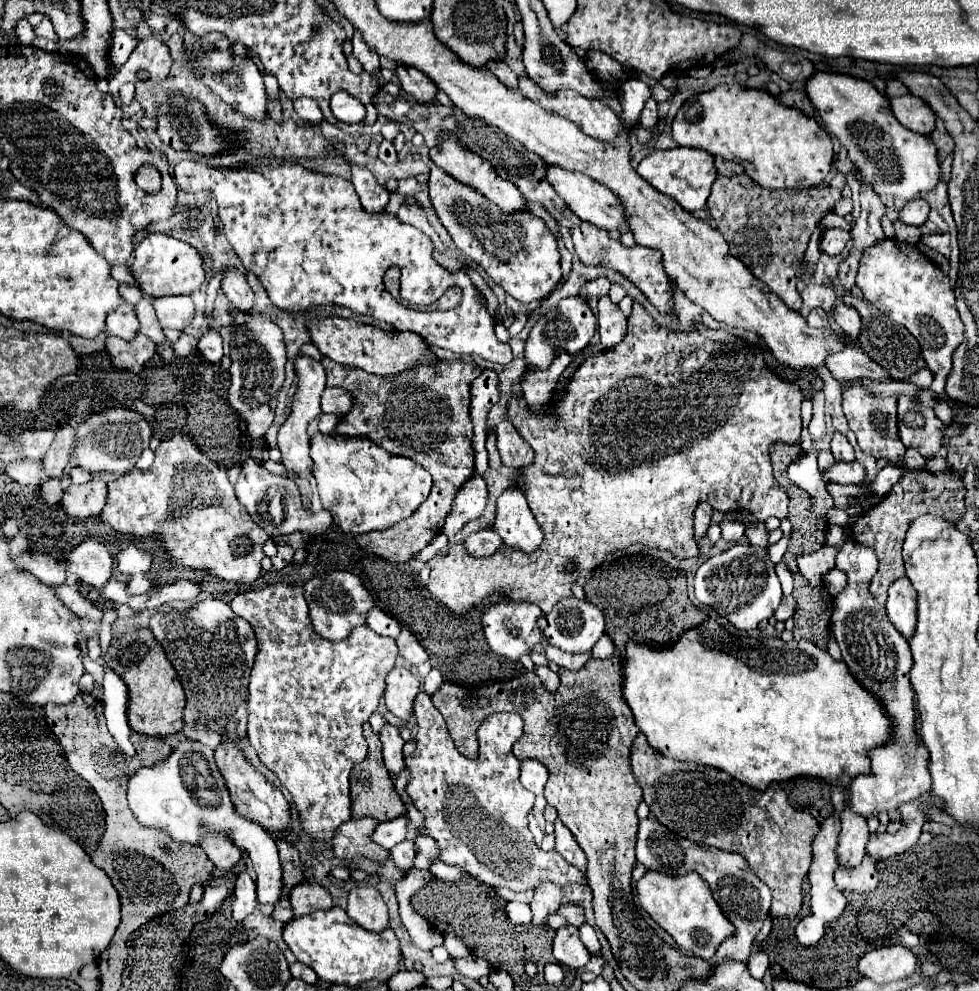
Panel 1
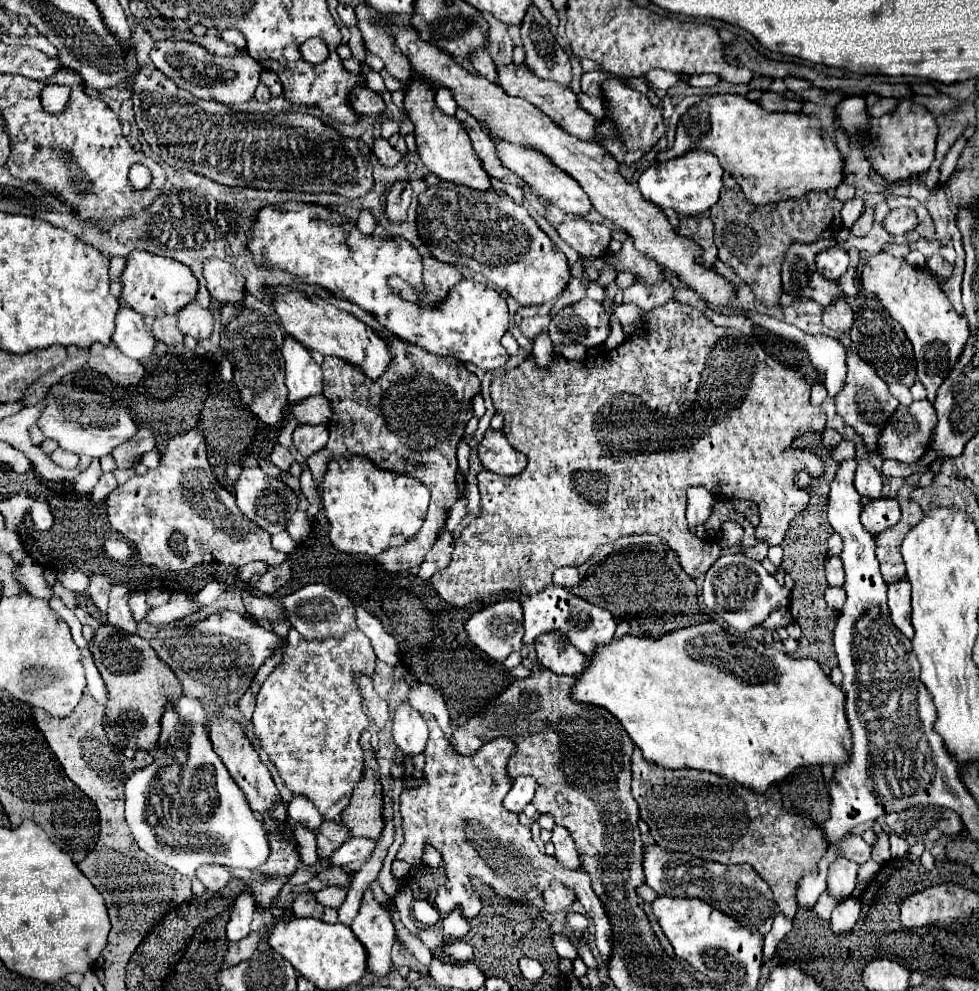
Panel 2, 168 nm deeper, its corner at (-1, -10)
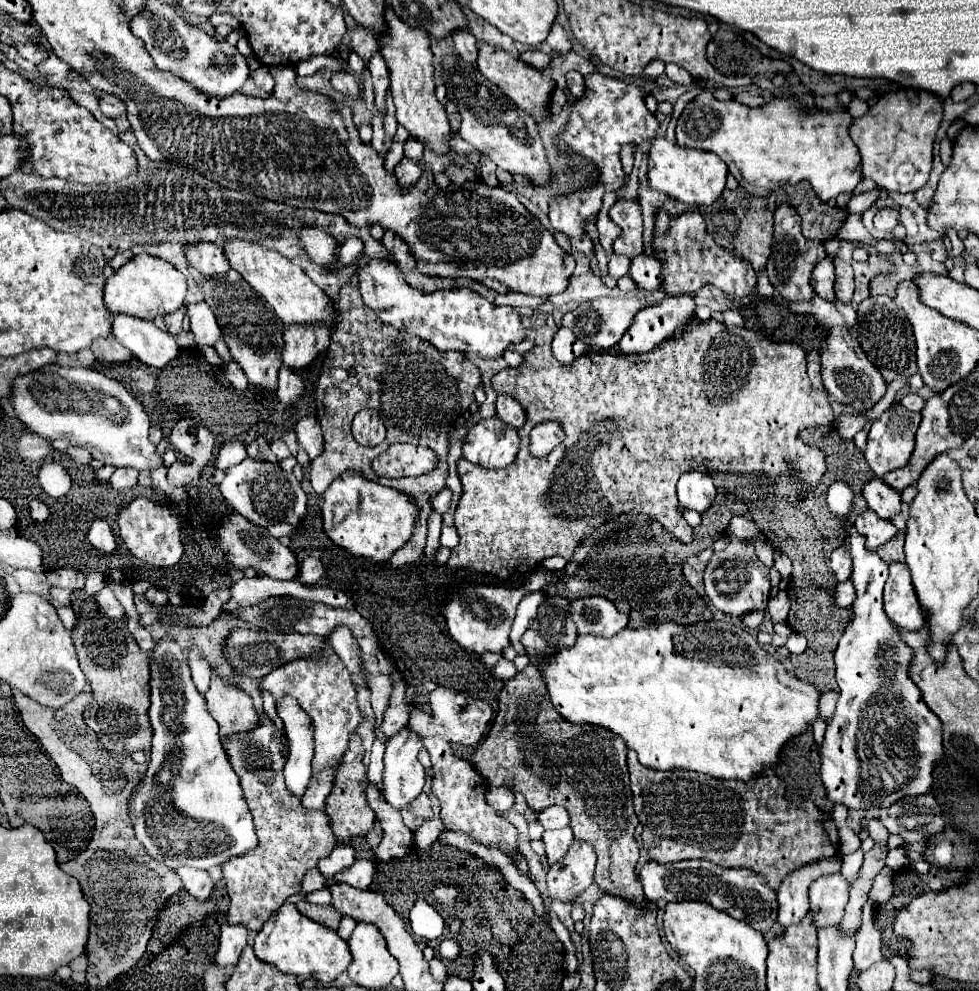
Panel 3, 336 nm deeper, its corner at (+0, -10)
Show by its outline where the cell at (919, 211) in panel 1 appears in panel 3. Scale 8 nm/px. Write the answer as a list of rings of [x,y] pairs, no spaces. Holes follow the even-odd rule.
[[[879,207],[875,211],[873,223],[879,231],[893,231],[893,227],[899,223],[899,213],[891,207]]]

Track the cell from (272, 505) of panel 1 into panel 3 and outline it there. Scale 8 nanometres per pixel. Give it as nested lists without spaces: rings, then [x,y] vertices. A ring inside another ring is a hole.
[[[247,457],[239,465],[227,469],[219,491],[225,503],[235,509],[235,513],[261,527],[269,527],[273,523],[287,523],[295,527],[301,523],[307,511],[307,497],[297,477],[289,471],[283,471],[279,463],[269,463],[253,457]]]

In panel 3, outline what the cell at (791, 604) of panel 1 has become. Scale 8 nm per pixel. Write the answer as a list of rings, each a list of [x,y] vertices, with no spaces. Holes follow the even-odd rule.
[[[751,611],[751,613],[743,615],[741,621],[743,621],[743,625],[749,627],[749,629],[759,629],[759,625],[761,625],[761,621],[763,621],[763,611],[761,611],[761,613],[759,613],[759,611]]]

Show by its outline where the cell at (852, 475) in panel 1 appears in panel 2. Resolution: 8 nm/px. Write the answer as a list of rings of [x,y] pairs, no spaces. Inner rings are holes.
[[[860,461],[858,469],[856,469],[856,477],[854,477],[854,487],[860,495],[872,497],[872,499],[880,499],[882,497],[882,477],[876,471],[874,465],[870,465],[868,461]]]

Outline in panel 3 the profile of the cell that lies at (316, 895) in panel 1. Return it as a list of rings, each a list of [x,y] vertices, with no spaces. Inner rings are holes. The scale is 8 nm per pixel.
[[[299,901],[297,909],[299,909],[299,913],[307,915],[309,919],[313,919],[313,921],[317,921],[317,923],[329,927],[329,929],[337,929],[339,927],[341,915],[329,905],[313,905],[309,901]]]

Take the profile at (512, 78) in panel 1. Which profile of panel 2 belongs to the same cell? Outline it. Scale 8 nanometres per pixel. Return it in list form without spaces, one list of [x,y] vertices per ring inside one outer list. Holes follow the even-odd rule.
[[[484,49],[474,51],[472,57],[470,57],[470,61],[472,61],[472,65],[474,65],[474,69],[476,69],[478,75],[486,77],[492,83],[496,81],[496,65],[494,65],[494,61],[492,61],[492,57],[490,57],[488,51],[484,51]]]

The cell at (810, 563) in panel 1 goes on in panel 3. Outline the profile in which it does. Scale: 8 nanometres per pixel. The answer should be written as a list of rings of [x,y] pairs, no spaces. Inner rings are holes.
[[[893,405],[879,419],[873,421],[869,437],[867,437],[865,459],[877,477],[883,477],[887,471],[893,471],[893,469],[907,465],[911,451],[913,451],[913,445],[915,445],[915,431],[919,427],[919,421],[921,421],[921,413],[907,411],[901,405]]]

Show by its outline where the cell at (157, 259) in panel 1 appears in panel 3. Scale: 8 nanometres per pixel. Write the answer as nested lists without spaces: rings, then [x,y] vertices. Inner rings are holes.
[[[141,253],[127,261],[121,269],[117,269],[109,279],[105,279],[103,287],[103,303],[111,311],[111,315],[133,315],[139,319],[155,319],[165,317],[183,307],[187,293],[187,281],[181,271],[177,271],[171,263]]]

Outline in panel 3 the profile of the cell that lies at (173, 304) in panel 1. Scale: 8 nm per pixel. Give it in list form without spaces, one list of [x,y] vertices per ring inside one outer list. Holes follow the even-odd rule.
[[[207,303],[189,305],[187,311],[191,317],[191,331],[193,331],[199,347],[213,345],[223,335],[221,327],[217,325],[217,319],[215,319],[213,311],[207,307]]]

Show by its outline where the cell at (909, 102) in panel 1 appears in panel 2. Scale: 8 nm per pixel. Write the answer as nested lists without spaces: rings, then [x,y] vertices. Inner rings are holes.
[[[902,99],[896,111],[892,111],[892,115],[872,119],[872,133],[876,135],[874,139],[876,147],[872,151],[866,151],[866,157],[870,159],[872,167],[878,173],[882,173],[890,183],[898,179],[908,179],[912,175],[920,175],[930,169],[934,161],[938,125],[926,107],[910,99]]]

